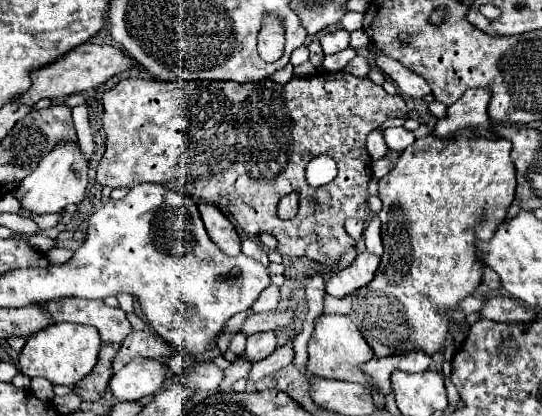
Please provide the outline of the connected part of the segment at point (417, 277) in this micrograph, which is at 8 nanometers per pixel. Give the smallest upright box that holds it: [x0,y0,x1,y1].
[324,130,516,356]

